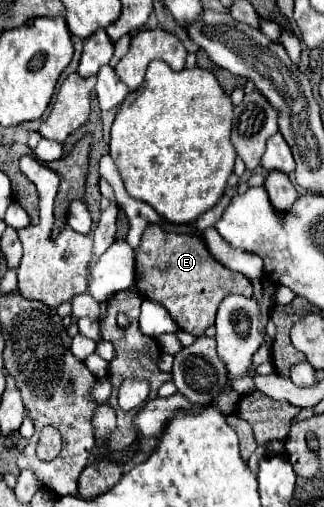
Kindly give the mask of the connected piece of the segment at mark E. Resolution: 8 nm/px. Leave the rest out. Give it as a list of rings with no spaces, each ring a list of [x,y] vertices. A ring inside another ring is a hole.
[[[158,224],[150,226],[150,238],[140,244],[138,250],[138,278],[136,288],[142,298],[160,302],[176,324],[194,336],[202,336],[202,332],[214,324],[216,306],[228,294],[244,294],[252,296],[252,282],[222,266],[206,248],[204,240],[190,234],[174,234],[164,232]]]

